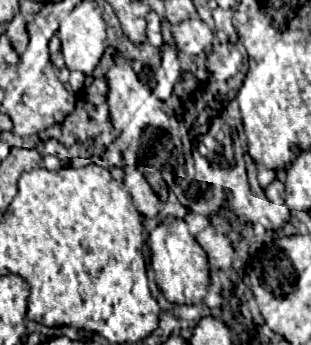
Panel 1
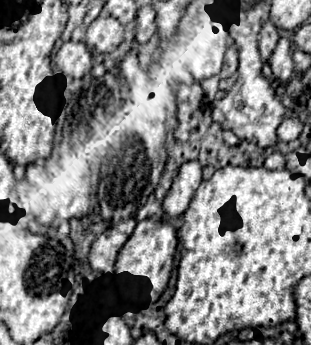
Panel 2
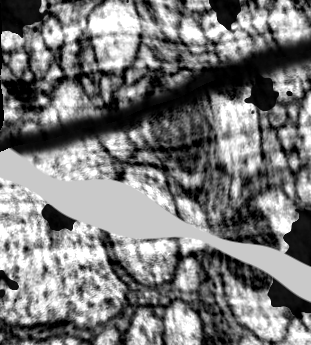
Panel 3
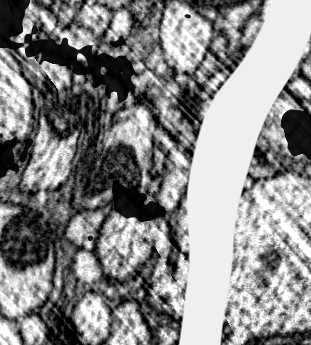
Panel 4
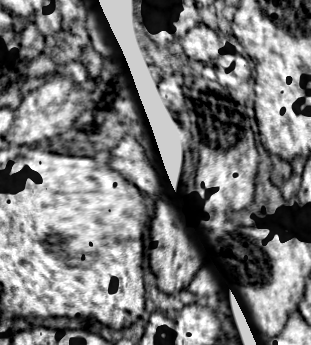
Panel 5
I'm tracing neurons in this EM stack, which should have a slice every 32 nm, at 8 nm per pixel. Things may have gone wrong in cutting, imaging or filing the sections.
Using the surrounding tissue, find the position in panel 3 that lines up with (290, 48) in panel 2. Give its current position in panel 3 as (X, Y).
(30, 50)

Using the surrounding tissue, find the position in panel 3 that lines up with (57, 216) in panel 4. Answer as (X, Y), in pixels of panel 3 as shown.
(217, 212)

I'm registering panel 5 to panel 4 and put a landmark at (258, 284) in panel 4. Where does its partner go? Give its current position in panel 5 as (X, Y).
(76, 265)

